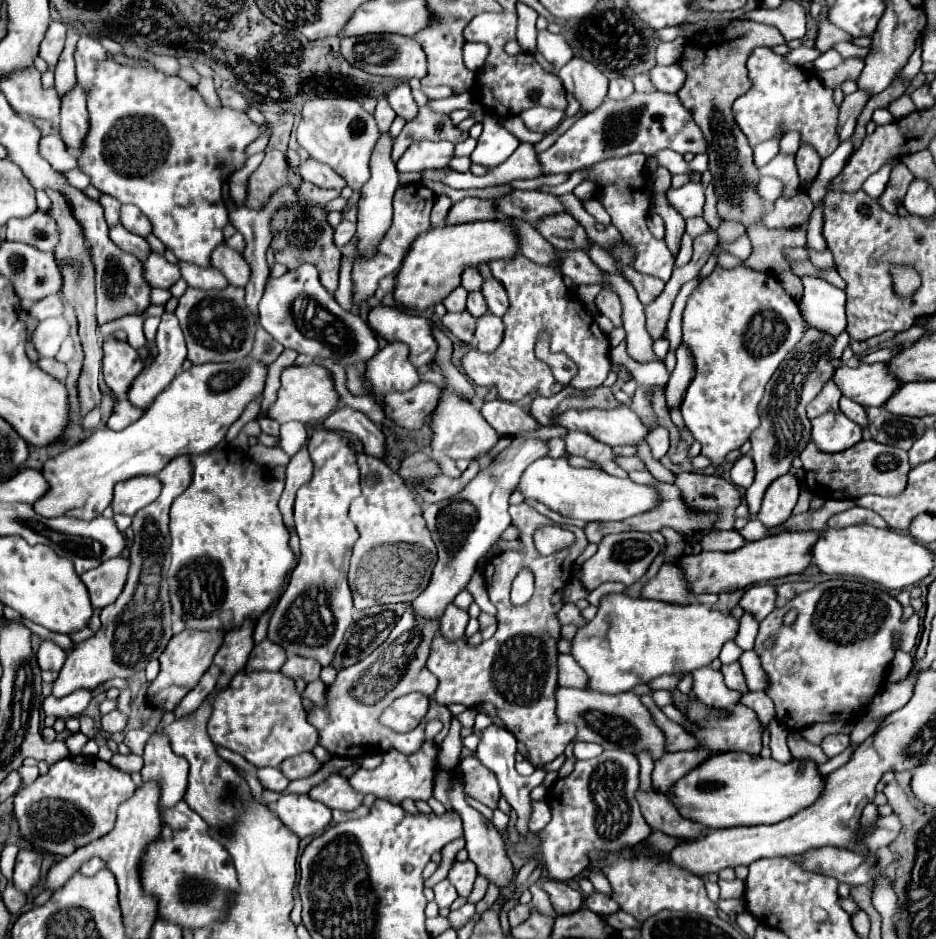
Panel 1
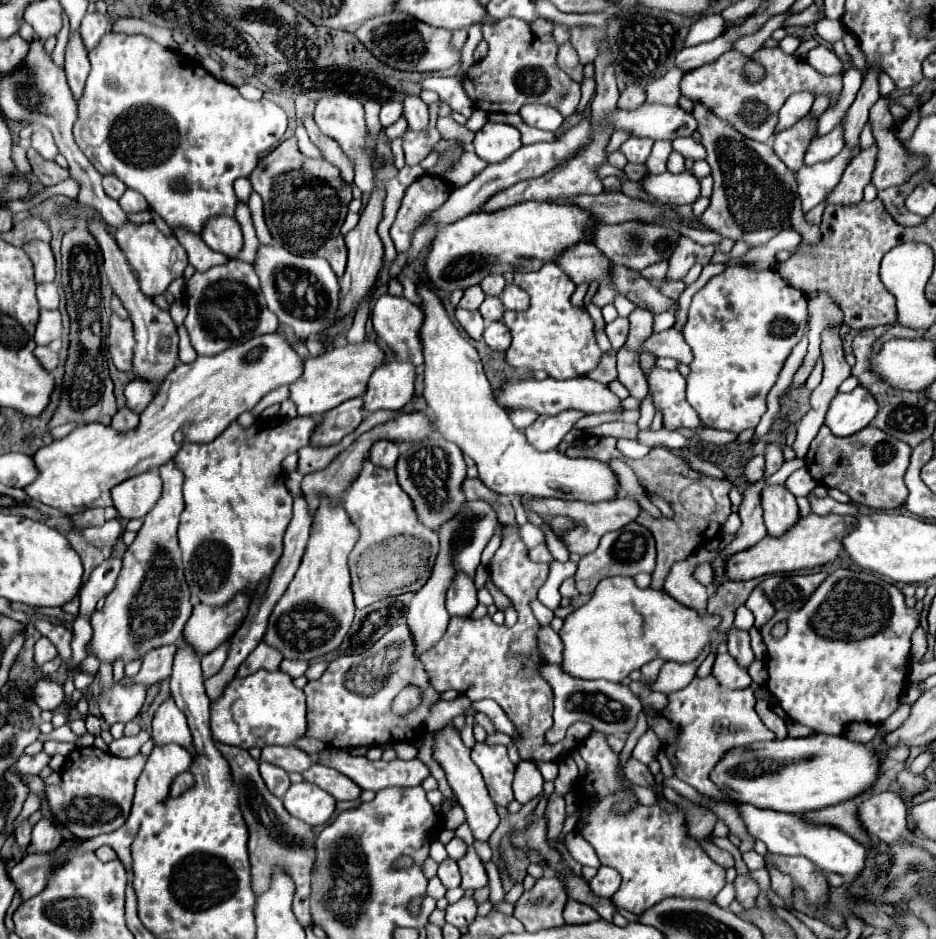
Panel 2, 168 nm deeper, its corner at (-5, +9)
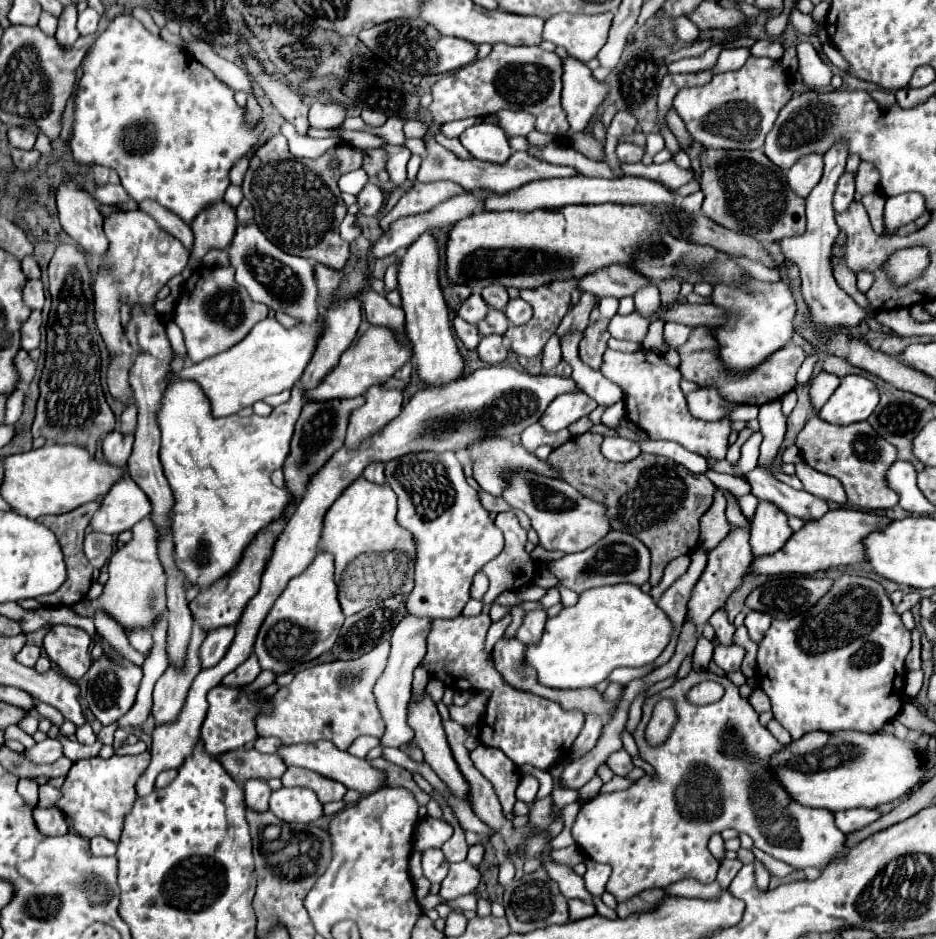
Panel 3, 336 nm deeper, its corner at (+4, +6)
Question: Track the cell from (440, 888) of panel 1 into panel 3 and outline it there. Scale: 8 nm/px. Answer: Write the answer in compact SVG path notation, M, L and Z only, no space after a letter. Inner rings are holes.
M425 850L423 852L423 874L429 882L441 884L449 872L449 862L441 850Z

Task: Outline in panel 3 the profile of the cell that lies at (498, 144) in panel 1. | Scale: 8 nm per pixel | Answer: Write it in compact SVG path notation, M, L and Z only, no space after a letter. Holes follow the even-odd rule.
M487 122L473 124L471 128L467 128L459 136L459 140L471 152L471 156L475 156L477 160L503 164L511 156L511 148L509 148L507 136L495 124L487 124Z

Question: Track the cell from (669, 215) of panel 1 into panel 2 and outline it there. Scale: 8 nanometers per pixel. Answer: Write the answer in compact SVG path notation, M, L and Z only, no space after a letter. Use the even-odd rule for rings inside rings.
M680 237L680 241L678 241L670 261L668 261L668 275L666 275L666 279L682 281L694 263L708 265L712 255L714 255L714 251L716 251L716 247L698 245L692 239L688 239L688 237Z

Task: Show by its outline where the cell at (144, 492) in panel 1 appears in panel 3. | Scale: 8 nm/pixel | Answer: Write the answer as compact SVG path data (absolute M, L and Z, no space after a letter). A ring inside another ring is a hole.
M121 478L103 498L91 520L91 528L117 536L123 530L133 528L147 514L151 514L151 504L145 492L131 478Z

